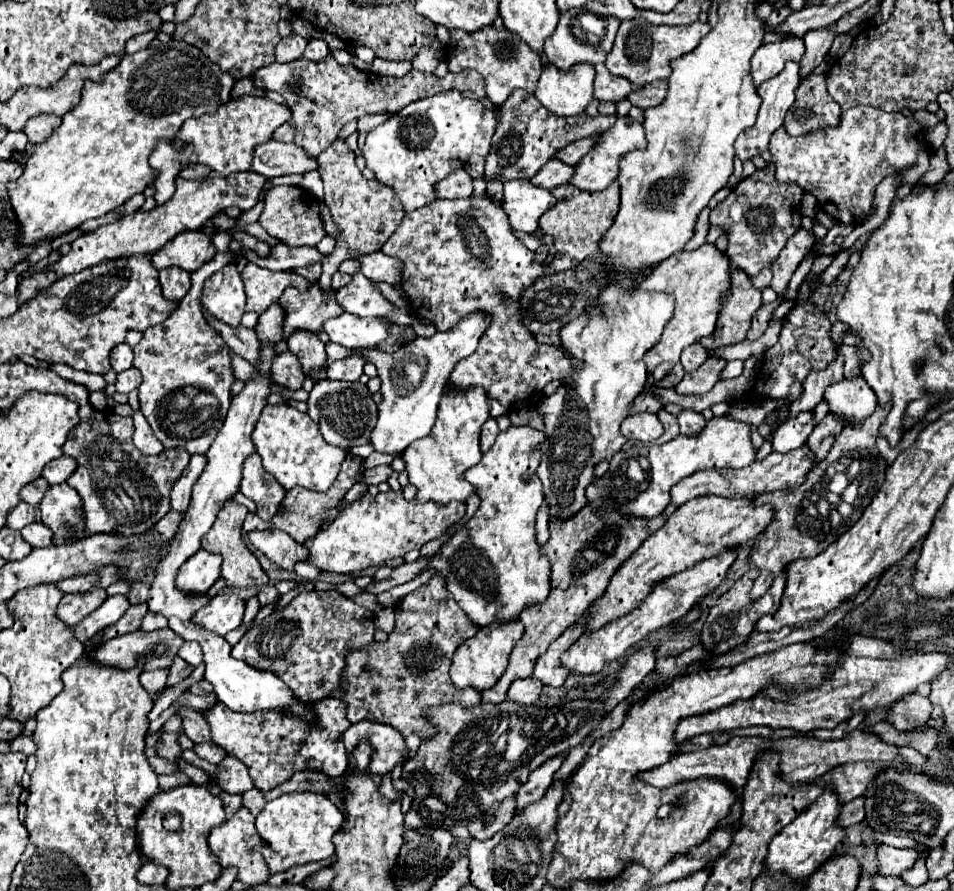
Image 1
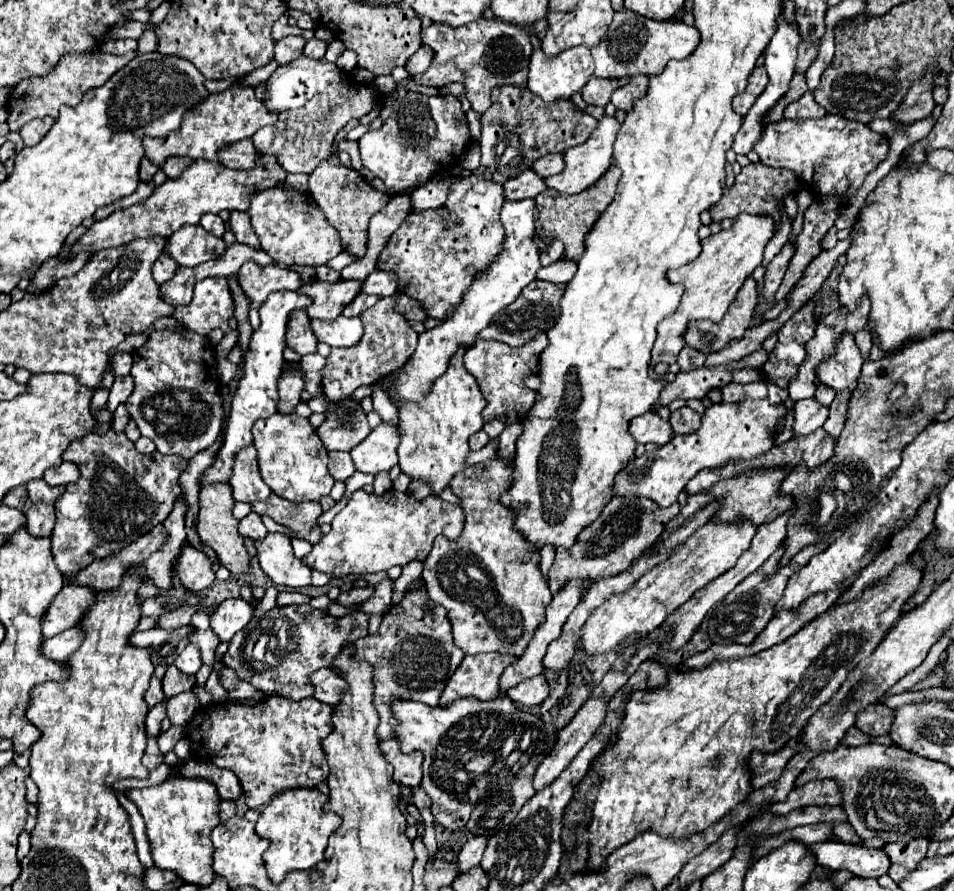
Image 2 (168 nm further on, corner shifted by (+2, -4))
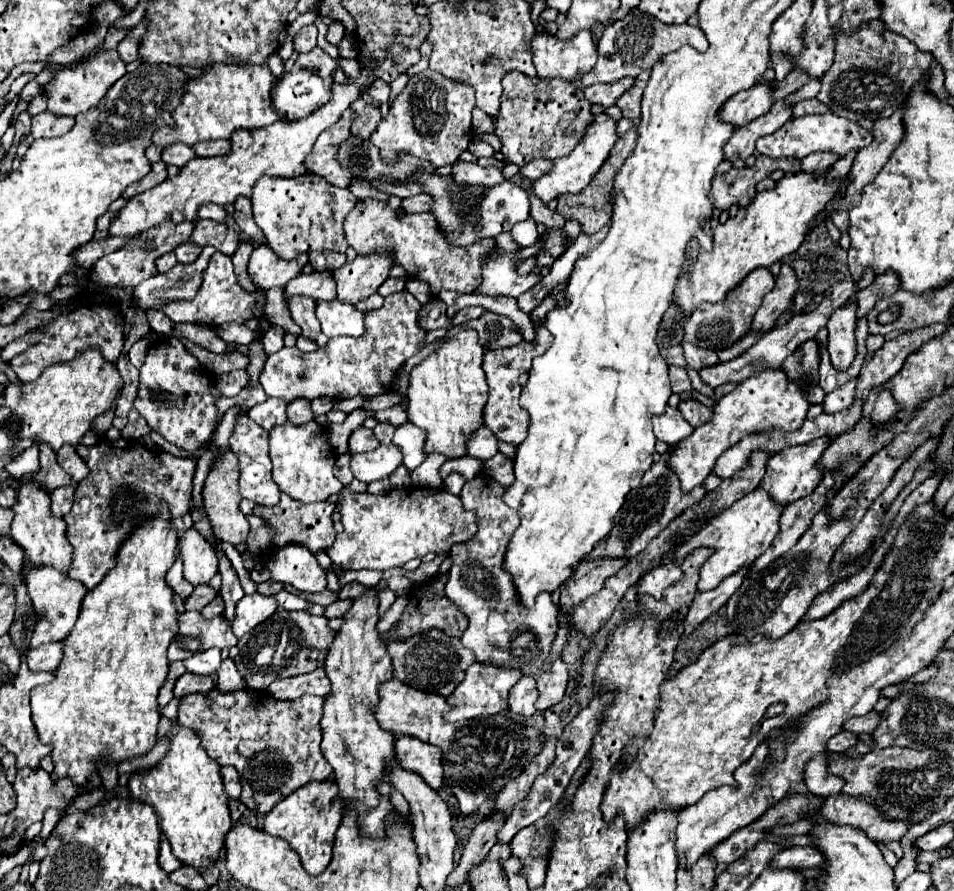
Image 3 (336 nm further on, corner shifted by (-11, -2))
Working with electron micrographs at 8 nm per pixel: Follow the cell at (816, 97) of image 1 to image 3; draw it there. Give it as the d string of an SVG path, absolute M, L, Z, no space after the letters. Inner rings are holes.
M811 98L811 100L803 100L799 104L793 106L793 116L799 118L799 116L807 116L807 114L825 114L829 112L829 106L827 104L821 104L817 98Z

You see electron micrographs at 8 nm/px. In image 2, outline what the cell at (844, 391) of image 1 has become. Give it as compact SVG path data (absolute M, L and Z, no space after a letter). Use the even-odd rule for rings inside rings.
M844 334L836 354L818 366L818 380L832 388L834 392L842 392L842 390L856 390L856 386L860 384L860 374L862 374L862 364L864 358L854 342L852 334Z

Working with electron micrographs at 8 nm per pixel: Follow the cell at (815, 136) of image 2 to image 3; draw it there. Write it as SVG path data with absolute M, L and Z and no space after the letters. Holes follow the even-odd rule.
M827 112L827 114L819 114L819 116L791 118L773 134L759 138L757 152L763 156L769 156L769 158L799 158L801 160L811 152L827 152L827 150L831 150L839 156L845 156L849 150L861 150L871 142L873 142L871 130L865 130L865 128L857 126L855 122L841 118L833 112Z

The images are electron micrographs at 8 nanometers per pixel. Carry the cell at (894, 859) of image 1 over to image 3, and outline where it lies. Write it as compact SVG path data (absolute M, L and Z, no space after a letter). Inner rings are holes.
M813 846L783 848L781 852L777 852L777 856L773 856L769 866L771 868L817 868L823 864L823 860L825 860L823 854Z

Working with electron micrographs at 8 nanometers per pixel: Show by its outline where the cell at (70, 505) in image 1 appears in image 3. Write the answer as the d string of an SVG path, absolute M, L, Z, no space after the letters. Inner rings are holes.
M47 444L39 446L39 462L40 470L34 478L35 482L41 484L45 490L51 492L51 490L55 490L59 486L71 484L69 474L63 472L63 469L57 462L56 453Z

